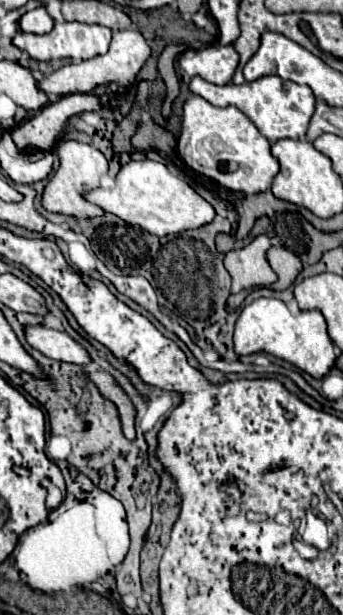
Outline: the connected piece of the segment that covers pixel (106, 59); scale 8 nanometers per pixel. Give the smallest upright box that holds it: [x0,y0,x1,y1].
[42,29,150,95]

